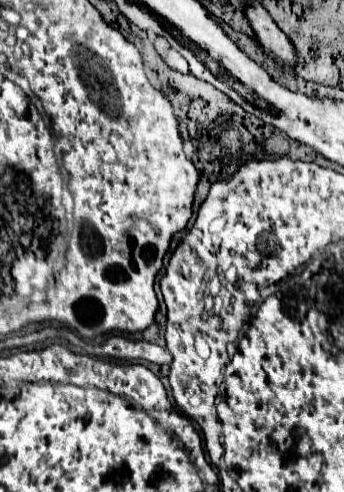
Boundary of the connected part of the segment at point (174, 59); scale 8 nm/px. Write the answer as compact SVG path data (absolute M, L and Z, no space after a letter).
M159 36L155 38L155 50L157 50L157 54L161 56L161 60L163 60L169 68L177 70L179 74L189 74L189 64L187 64L187 60L185 60L179 52L175 52L165 38L159 38Z

